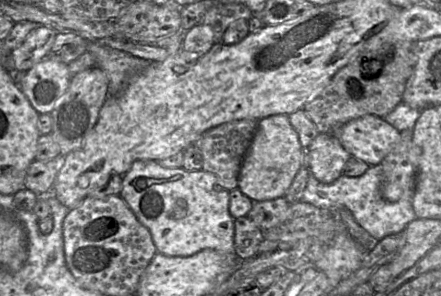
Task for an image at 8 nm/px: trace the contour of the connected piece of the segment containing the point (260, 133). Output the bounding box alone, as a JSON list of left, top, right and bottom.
[238,115,302,201]

